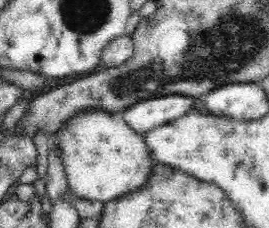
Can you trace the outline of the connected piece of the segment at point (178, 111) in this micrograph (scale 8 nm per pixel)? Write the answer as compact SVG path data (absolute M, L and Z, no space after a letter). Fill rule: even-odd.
M171 93L161 98L148 98L136 102L124 110L123 119L143 137L144 132L151 130L152 127L173 122L193 110L193 100L187 96L189 95Z

